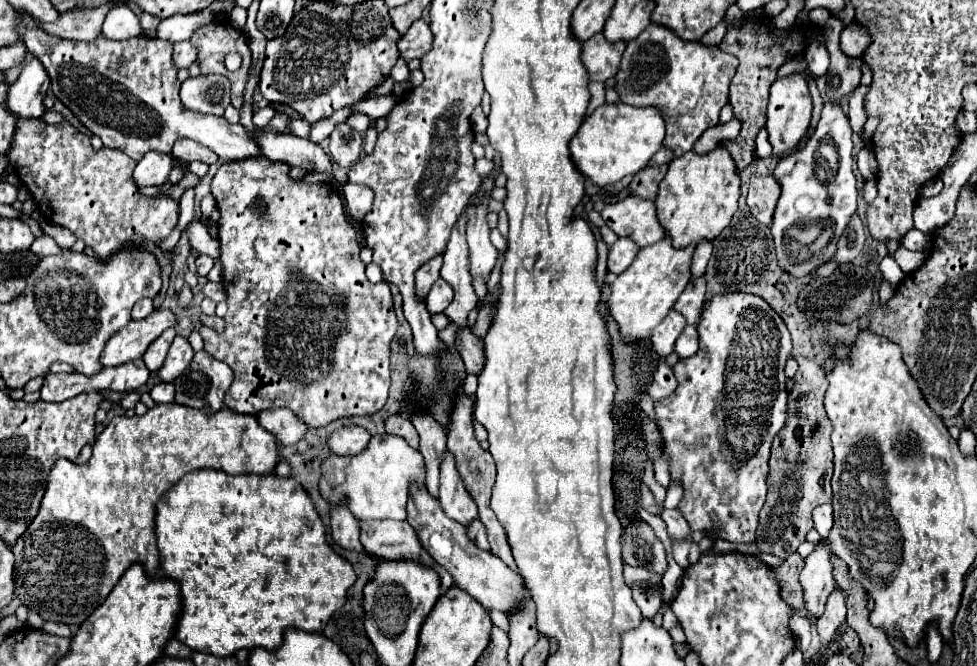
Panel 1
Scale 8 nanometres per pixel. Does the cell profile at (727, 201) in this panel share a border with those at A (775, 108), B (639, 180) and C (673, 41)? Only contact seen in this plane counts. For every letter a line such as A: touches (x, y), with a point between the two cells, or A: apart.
A: apart
B: touches (661, 181)
C: touches (683, 153)

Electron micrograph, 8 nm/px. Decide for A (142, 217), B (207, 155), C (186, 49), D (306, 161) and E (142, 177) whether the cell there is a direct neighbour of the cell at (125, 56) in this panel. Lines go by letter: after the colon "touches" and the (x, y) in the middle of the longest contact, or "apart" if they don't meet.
A: touches (121, 150)
B: touches (197, 142)
C: touches (171, 58)
D: touches (258, 144)
E: touches (153, 151)

